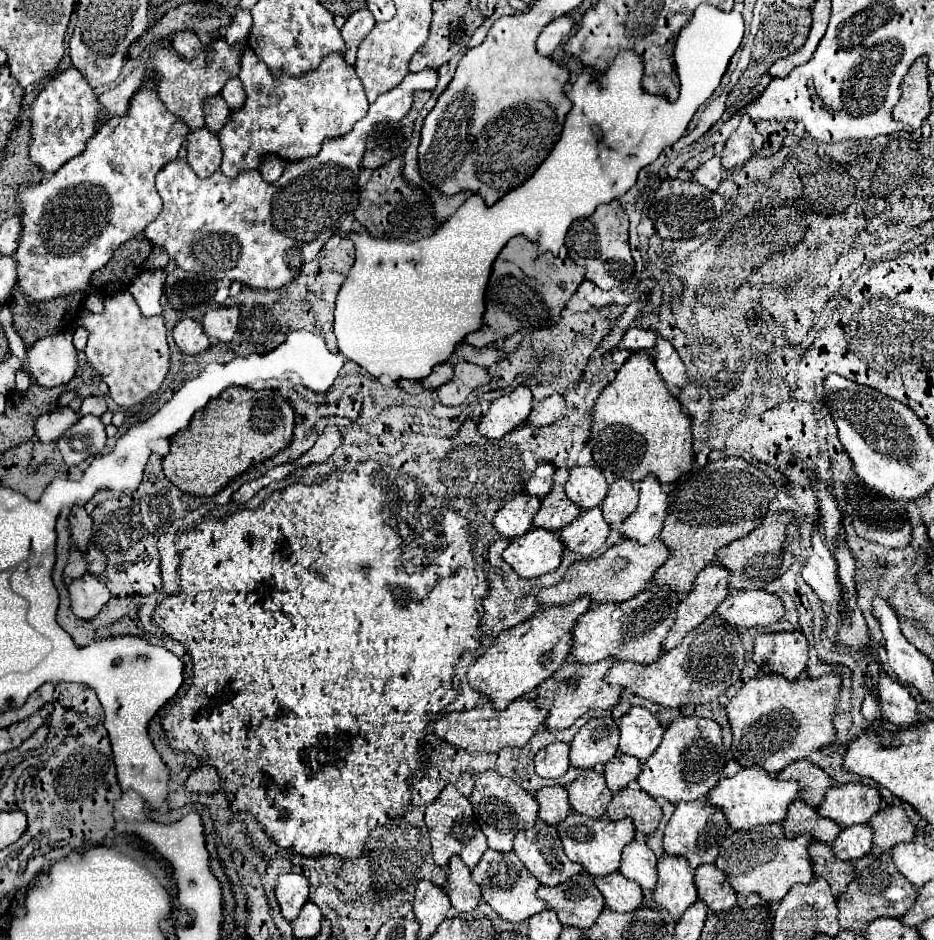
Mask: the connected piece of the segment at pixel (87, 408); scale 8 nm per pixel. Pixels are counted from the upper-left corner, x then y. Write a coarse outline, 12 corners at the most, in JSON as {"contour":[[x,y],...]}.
{"contour":[[86,397],[82,401],[82,415],[102,417],[106,413],[104,397]]}

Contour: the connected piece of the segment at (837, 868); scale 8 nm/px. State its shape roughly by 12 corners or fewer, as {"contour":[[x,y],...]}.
{"contour":[[812,841],[814,875],[838,897],[854,877],[848,861],[834,859],[830,845]]}

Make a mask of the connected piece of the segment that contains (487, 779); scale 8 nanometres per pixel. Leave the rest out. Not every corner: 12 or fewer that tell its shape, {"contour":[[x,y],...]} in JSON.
{"contour":[[494,771],[468,801],[488,847],[508,853],[538,819],[528,791]]}

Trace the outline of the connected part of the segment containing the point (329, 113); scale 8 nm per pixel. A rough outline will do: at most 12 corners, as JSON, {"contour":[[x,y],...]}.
{"contour":[[342,53],[302,77],[242,57],[244,107],[218,139],[234,179],[266,153],[318,155],[368,99]]}

